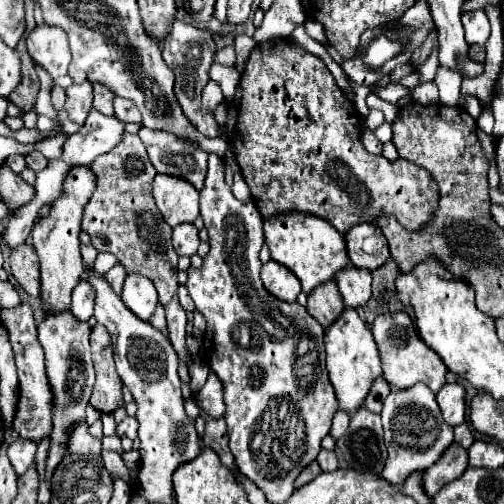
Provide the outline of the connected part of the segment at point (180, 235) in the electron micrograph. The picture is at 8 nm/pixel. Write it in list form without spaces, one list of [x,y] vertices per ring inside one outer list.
[[[193,223],[175,227],[173,233],[171,233],[171,243],[173,243],[173,247],[175,247],[175,251],[177,251],[179,255],[191,257],[193,253],[197,253],[197,247],[199,247],[197,227],[195,227]]]

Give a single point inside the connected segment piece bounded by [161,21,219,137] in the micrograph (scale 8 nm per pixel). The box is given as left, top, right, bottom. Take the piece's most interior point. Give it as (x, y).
(189, 51)

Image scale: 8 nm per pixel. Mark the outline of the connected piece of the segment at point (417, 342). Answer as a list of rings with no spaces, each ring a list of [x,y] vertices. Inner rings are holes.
[[[405,311],[379,315],[373,321],[371,331],[373,331],[375,343],[379,347],[383,377],[393,389],[409,389],[415,383],[425,383],[433,393],[437,393],[441,389],[441,385],[445,383],[447,367],[443,365],[443,361],[439,359],[439,355],[435,351],[431,351],[429,347],[423,347],[423,341],[419,339],[415,325]]]

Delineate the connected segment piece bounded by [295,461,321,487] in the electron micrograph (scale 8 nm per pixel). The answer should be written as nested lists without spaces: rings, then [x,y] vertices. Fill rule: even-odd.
[[[313,461],[311,465],[307,465],[307,467],[299,473],[299,477],[295,479],[295,487],[303,487],[305,483],[313,481],[319,473],[321,473],[321,467],[319,467],[319,463],[317,463],[317,461]]]

